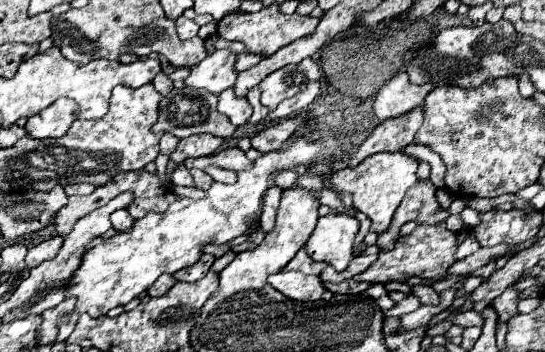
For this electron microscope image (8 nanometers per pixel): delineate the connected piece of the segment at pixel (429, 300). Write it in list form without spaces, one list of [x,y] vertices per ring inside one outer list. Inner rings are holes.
[[[418,284],[418,286],[412,286],[410,288],[410,294],[416,296],[420,300],[420,304],[432,304],[436,306],[440,302],[440,296],[436,294],[436,290],[432,290],[430,286],[426,284]]]

